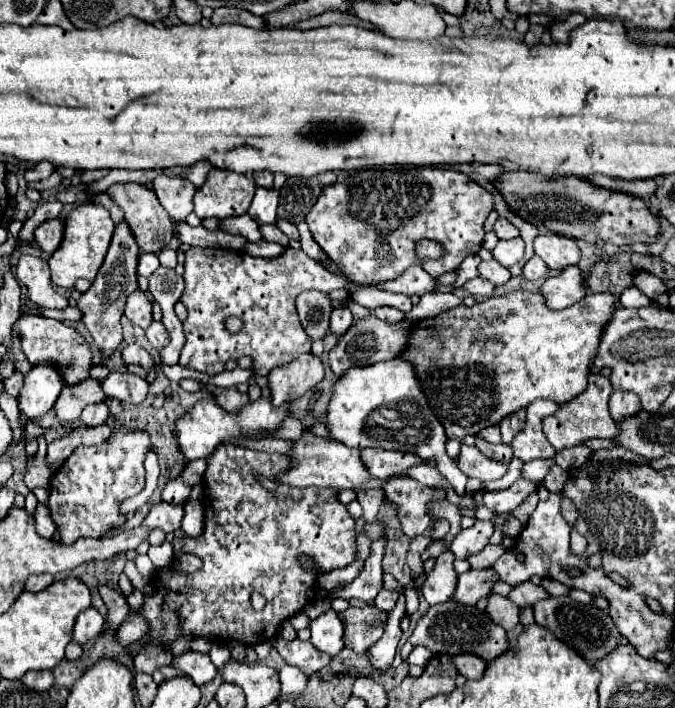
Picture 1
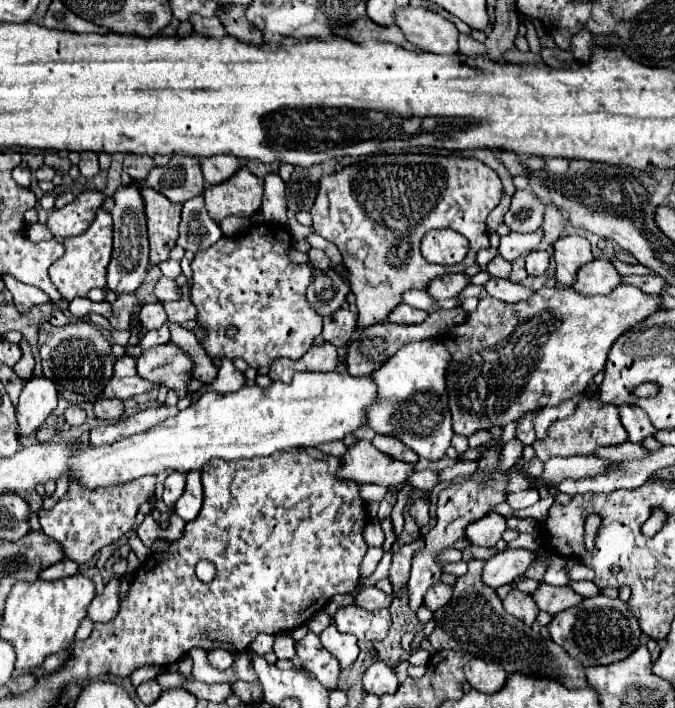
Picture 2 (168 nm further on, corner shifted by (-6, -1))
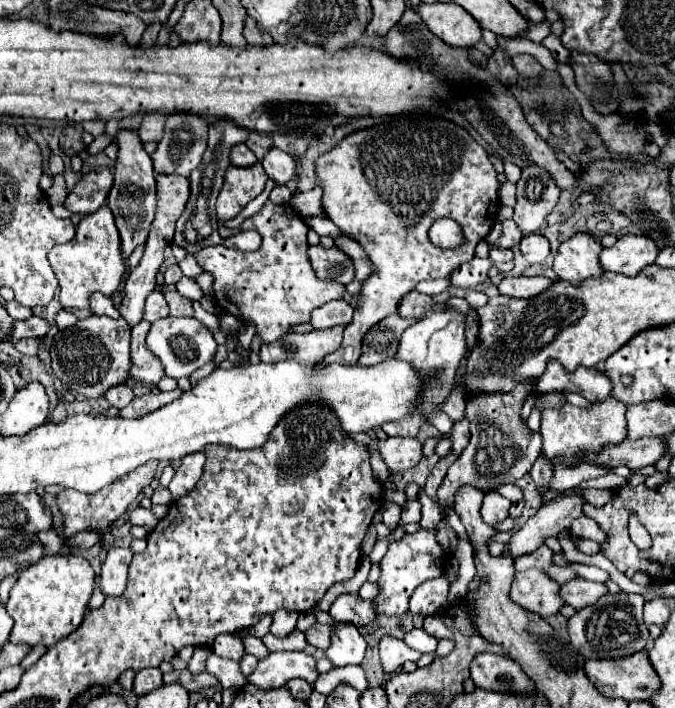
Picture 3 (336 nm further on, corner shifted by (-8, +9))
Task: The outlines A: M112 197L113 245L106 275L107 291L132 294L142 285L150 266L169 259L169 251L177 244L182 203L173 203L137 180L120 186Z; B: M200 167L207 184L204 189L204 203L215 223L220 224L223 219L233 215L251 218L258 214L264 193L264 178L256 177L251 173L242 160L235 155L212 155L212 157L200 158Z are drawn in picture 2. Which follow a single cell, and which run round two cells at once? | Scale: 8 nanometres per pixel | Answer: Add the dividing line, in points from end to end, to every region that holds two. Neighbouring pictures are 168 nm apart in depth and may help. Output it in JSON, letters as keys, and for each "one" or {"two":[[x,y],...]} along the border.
{"A":{"two":[[143,185],[140,194],[146,216],[150,265]]},"B":{"two":[[243,165],[225,180],[207,185]]}}

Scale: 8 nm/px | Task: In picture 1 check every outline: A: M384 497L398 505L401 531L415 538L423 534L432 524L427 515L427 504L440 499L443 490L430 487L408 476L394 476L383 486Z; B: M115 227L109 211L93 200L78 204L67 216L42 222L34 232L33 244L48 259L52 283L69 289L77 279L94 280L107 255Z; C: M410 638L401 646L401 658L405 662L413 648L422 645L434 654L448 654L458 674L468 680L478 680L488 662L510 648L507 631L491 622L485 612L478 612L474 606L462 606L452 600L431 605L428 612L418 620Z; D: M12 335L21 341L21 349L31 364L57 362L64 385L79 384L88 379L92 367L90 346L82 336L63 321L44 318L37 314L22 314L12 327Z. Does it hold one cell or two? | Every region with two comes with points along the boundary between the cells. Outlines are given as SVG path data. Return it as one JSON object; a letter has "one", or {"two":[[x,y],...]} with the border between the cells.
{"A":"one","B":{"two":[[61,218],[63,228],[60,243],[46,257]]},"C":{"two":[[450,655],[465,652],[473,653],[487,662]]},"D":"one"}

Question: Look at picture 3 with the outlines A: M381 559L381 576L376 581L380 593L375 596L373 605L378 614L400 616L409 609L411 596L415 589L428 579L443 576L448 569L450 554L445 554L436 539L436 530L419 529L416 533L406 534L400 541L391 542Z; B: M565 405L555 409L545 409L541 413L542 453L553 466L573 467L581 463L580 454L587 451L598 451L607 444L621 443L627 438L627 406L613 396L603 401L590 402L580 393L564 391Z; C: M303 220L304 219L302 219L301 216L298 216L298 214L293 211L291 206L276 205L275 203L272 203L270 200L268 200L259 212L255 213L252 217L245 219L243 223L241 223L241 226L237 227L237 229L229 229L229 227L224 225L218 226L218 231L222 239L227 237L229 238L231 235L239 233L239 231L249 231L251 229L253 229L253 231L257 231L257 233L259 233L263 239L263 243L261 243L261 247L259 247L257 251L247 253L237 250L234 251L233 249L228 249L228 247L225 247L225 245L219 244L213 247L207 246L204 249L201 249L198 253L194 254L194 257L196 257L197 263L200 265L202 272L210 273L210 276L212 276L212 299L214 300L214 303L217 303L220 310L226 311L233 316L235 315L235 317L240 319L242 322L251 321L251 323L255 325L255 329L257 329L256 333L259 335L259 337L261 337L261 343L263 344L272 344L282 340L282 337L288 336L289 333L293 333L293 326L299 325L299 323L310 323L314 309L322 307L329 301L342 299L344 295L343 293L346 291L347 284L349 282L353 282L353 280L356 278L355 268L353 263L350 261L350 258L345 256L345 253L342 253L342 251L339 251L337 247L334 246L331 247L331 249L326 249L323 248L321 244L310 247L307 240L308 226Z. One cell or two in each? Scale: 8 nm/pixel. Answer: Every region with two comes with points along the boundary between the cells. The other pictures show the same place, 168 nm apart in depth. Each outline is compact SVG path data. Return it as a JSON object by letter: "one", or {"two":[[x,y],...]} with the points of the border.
{"A":"one","B":{"two":[[591,402],[586,407],[577,406],[569,402],[566,403]]},"C":{"two":[[309,246],[307,253],[316,277],[323,280],[332,280],[345,286]]}}

